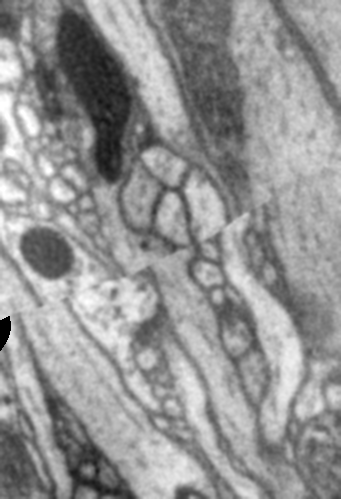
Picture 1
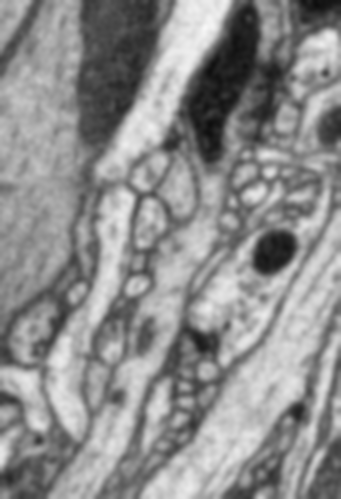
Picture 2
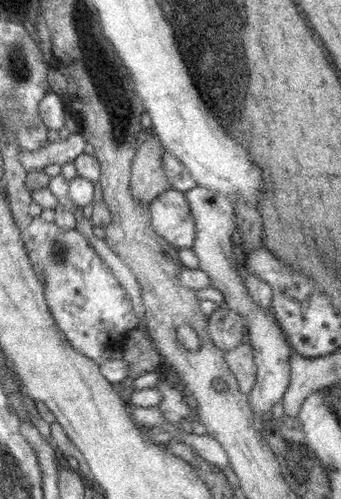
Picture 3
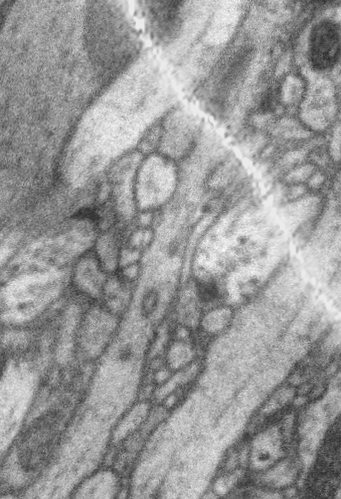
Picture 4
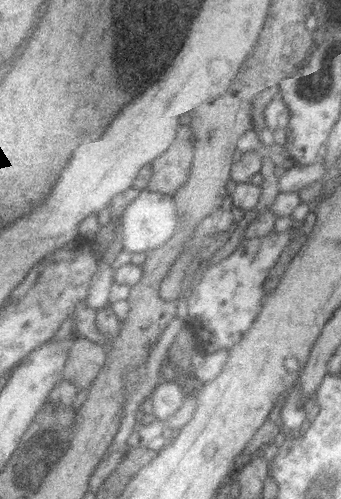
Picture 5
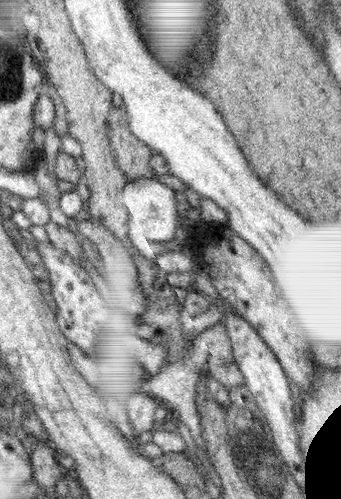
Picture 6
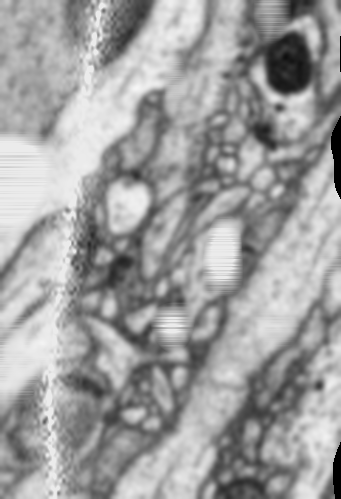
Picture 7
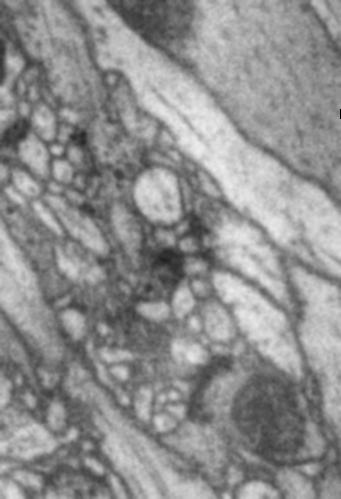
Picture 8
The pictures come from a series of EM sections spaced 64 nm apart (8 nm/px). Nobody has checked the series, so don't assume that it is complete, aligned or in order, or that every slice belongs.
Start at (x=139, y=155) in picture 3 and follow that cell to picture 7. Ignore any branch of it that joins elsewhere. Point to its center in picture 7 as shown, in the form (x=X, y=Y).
(x=136, y=150)

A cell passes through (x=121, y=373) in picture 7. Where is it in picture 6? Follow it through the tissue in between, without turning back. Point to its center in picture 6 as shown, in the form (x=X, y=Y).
(x=176, y=383)

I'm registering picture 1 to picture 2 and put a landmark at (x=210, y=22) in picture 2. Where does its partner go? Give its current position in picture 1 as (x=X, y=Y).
(x=103, y=20)

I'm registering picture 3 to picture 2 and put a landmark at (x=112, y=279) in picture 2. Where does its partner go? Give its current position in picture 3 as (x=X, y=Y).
(x=221, y=273)

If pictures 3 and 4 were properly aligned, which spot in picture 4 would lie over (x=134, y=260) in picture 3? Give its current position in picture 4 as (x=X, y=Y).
(x=188, y=219)

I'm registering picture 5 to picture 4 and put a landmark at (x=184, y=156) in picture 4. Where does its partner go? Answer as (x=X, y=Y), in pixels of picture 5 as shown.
(x=181, y=195)

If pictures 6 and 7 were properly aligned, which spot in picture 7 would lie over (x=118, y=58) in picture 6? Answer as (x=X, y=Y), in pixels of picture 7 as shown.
(x=153, y=64)

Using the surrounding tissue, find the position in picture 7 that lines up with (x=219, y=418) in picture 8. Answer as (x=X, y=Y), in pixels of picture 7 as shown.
(x=93, y=427)

